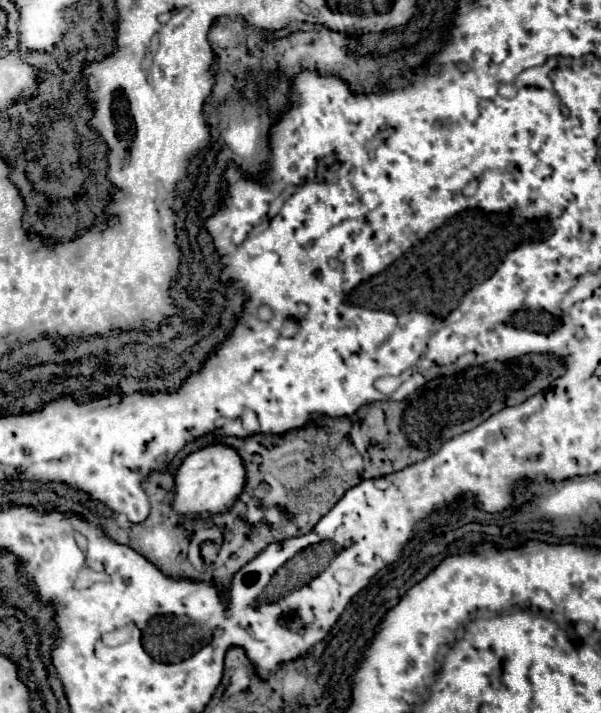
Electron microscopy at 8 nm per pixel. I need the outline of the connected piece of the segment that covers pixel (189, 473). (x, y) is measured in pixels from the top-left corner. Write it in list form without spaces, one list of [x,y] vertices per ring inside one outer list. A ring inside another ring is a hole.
[[[210,444],[188,454],[174,474],[174,510],[188,518],[202,518],[202,500],[206,502],[210,498],[218,504],[218,500],[222,502],[232,494],[232,490],[236,490],[232,486],[232,476],[238,476],[236,484],[246,486],[246,468],[242,468],[242,458],[228,444]]]

